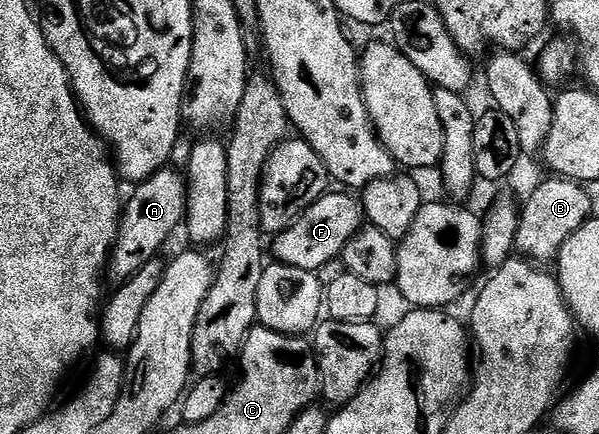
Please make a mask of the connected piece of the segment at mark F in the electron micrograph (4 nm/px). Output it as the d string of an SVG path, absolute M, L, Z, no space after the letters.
M328 191L324 197L317 199L317 203L310 205L284 233L274 238L274 260L278 264L318 271L335 258L342 258L343 248L351 242L355 232L363 228L365 218L362 204L356 198L354 201L350 192L339 192L343 193Z

